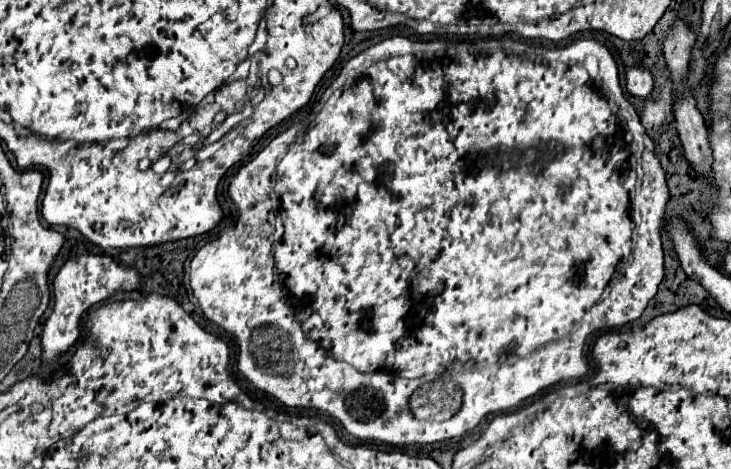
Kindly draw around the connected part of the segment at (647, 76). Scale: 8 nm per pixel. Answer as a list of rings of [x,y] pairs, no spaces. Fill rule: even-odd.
[[[637,65],[637,67],[629,67],[627,73],[625,73],[625,79],[627,79],[627,91],[635,97],[649,97],[651,89],[653,89],[653,77],[651,73]]]

